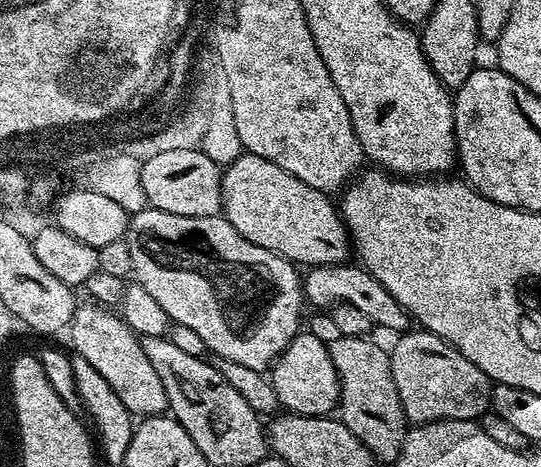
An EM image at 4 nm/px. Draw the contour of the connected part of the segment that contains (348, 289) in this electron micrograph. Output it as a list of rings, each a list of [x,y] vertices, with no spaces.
[[[322,262],[304,276],[304,296],[307,301],[315,304],[315,309],[326,310],[335,304],[357,306],[363,314],[368,314],[371,325],[391,328],[394,334],[402,334],[411,327],[412,320],[406,311],[392,298],[392,294],[371,272],[351,262]]]

